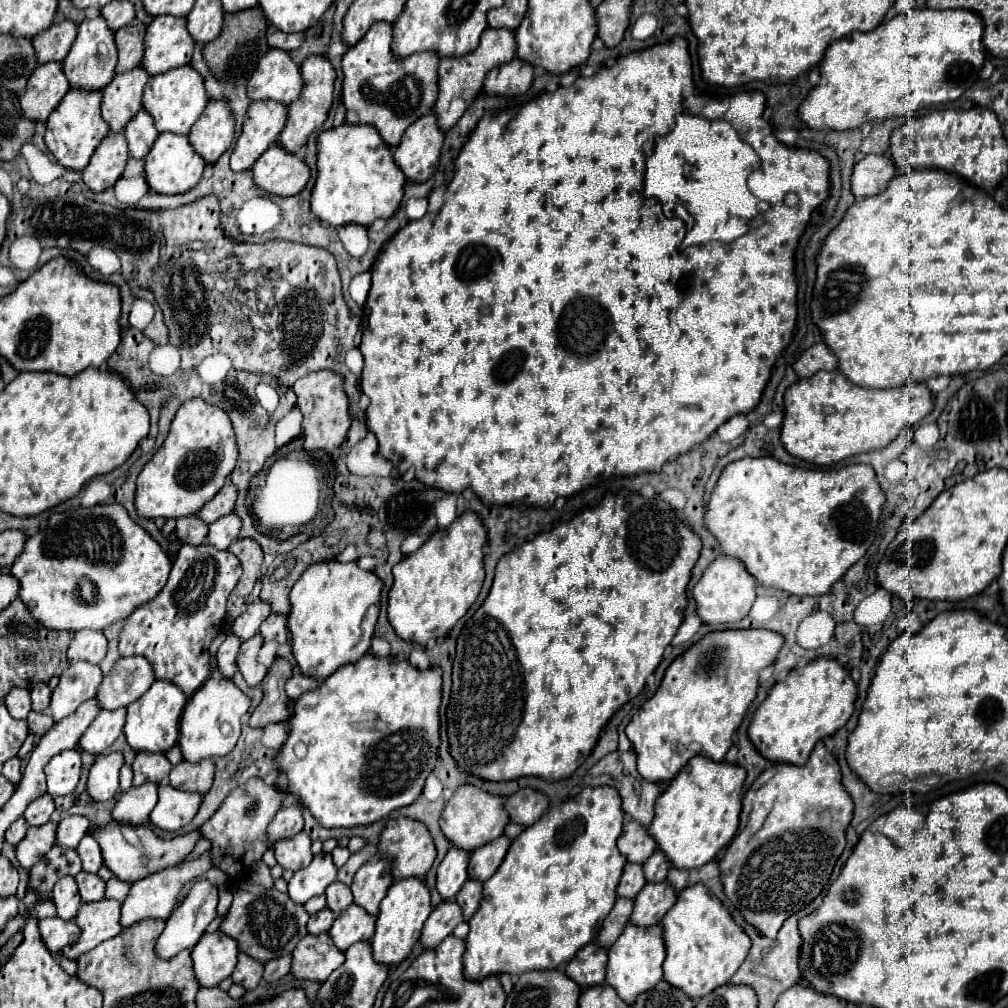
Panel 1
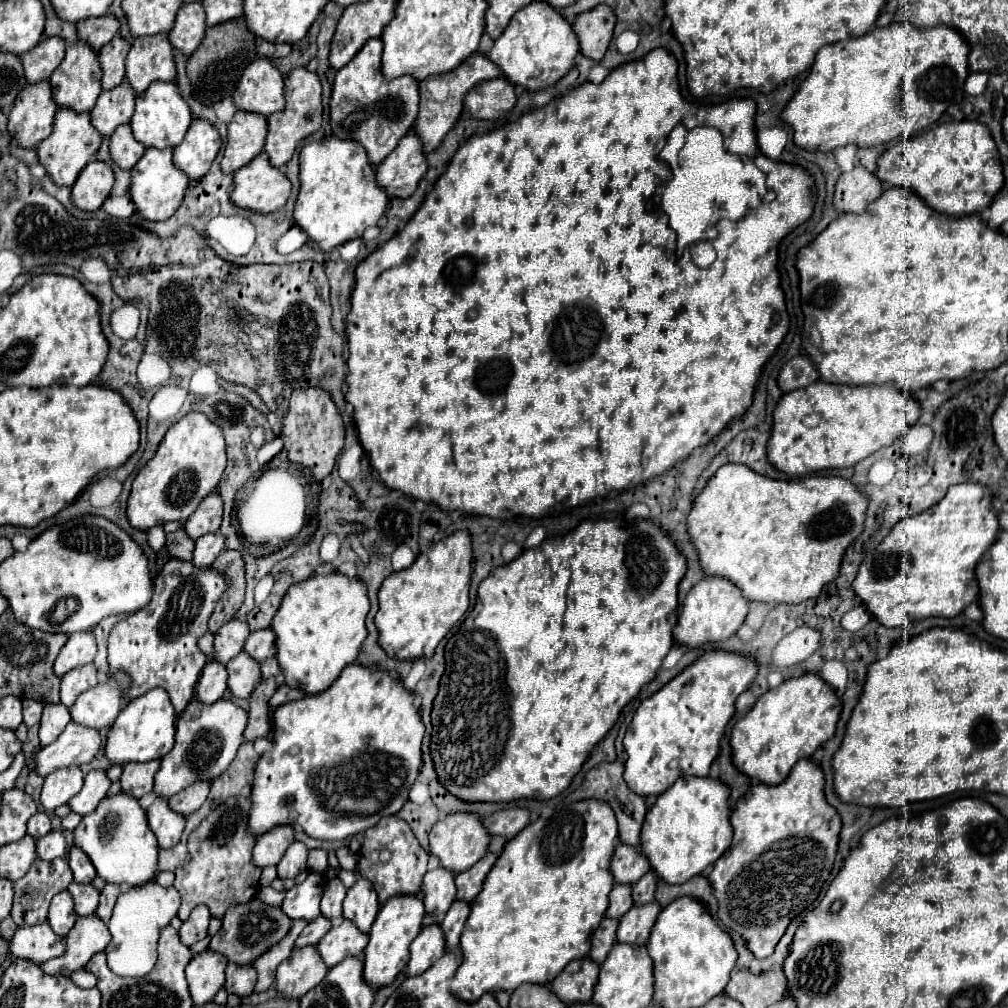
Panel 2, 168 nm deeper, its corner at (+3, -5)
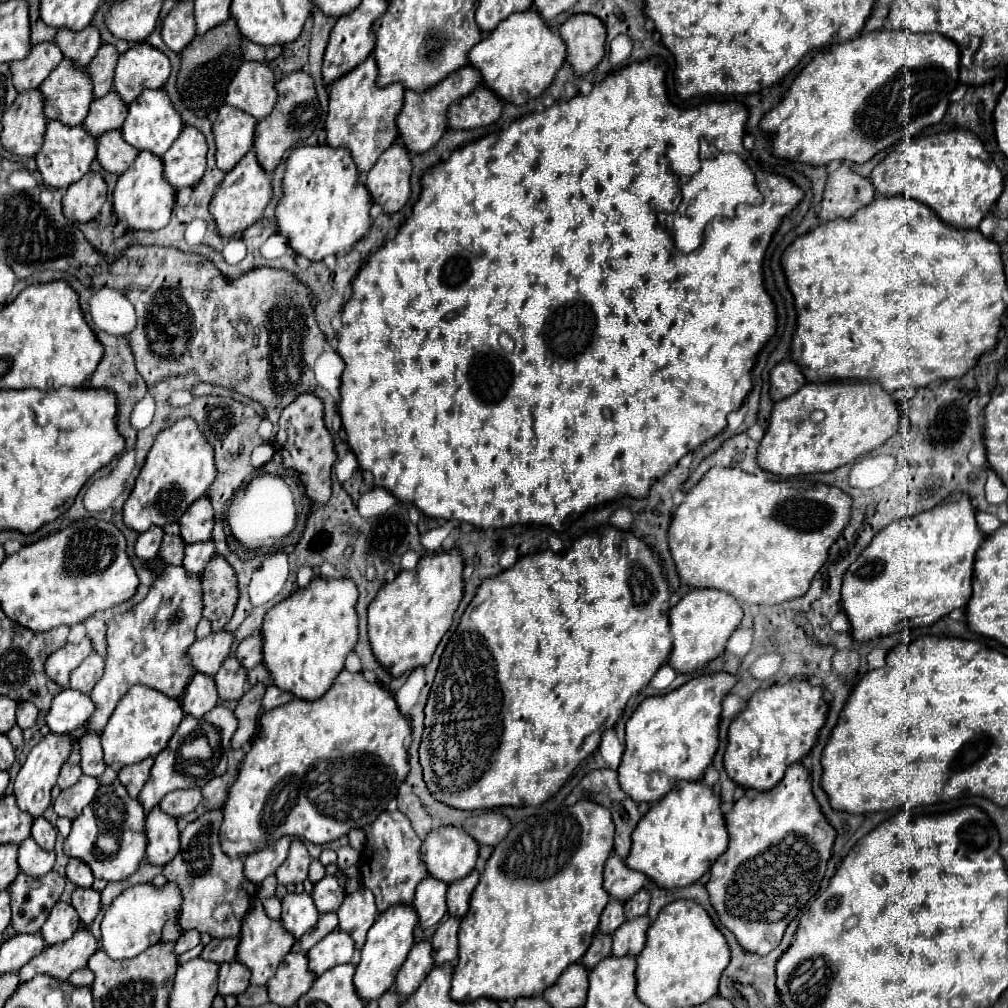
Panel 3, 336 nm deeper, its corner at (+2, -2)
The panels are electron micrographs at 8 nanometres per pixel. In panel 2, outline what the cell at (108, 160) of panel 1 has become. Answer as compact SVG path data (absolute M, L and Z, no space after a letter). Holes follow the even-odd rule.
M94 159L82 169L76 183L72 185L72 201L76 203L76 207L84 211L96 211L110 195L112 185L114 185L112 167L104 161Z

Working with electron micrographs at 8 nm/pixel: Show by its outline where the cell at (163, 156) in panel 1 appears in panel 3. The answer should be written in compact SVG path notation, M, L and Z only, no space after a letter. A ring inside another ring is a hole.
M139 152L133 166L119 176L113 190L113 214L127 230L159 230L167 224L175 206L175 188L163 178L163 162L151 152Z

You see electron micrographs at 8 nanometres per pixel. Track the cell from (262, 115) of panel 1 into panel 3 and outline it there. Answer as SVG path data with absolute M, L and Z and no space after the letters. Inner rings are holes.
M221 106L217 118L213 120L213 138L215 138L215 162L217 168L229 172L251 148L255 120L233 106Z

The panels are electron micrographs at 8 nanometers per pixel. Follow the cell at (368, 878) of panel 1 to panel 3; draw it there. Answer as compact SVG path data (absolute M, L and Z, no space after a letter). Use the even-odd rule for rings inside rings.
M359 888L355 894L349 894L341 904L341 908L337 910L337 916L339 916L339 928L347 932L353 938L357 950L361 950L365 944L367 930L379 916L371 890Z

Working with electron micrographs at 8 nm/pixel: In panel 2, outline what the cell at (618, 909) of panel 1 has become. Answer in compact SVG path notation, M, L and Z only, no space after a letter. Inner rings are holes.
M604 917L600 927L596 929L594 937L592 937L592 949L590 949L590 957L596 963L602 963L606 959L606 955L610 953L614 941L616 941L616 927L618 927L618 919L610 919Z

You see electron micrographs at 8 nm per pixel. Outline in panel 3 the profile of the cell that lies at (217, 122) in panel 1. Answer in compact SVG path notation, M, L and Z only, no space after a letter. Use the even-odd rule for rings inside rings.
M185 126L179 134L179 140L175 140L165 156L161 156L163 176L167 176L167 182L173 184L177 190L185 186L195 186L205 172L205 156L205 136L199 130Z

